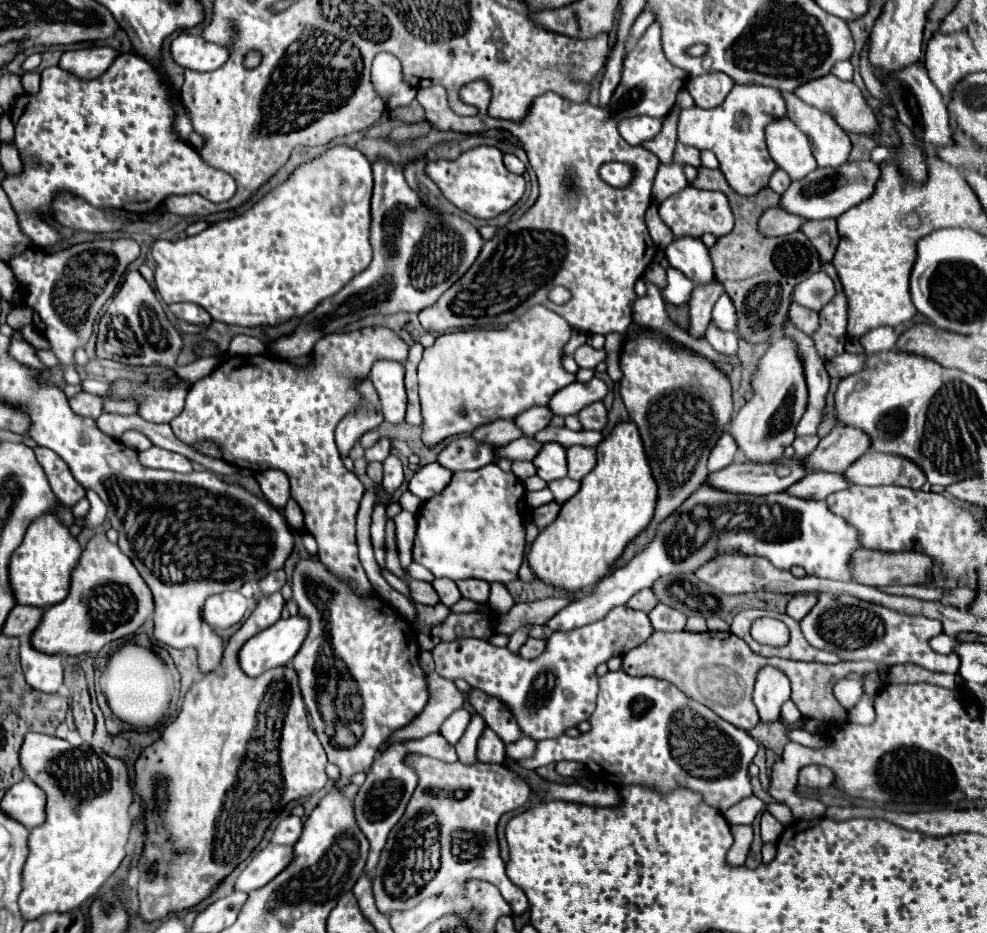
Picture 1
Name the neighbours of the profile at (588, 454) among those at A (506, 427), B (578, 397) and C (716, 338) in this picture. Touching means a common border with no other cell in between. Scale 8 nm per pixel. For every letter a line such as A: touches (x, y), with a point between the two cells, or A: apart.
A: apart
B: apart
C: apart

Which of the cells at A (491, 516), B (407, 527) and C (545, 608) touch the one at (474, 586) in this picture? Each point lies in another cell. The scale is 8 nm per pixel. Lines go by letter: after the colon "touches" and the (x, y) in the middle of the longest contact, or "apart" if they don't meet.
A: touches (474, 578)
B: apart
C: apart

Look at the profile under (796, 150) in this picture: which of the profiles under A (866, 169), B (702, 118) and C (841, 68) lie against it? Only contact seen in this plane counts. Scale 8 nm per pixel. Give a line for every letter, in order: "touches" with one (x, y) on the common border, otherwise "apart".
A: touches (804, 177)
B: touches (766, 141)
C: apart

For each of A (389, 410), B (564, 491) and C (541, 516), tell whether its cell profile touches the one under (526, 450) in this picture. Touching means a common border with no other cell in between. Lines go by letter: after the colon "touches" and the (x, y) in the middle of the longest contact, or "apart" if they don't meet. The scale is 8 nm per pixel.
A: apart
B: apart
C: apart

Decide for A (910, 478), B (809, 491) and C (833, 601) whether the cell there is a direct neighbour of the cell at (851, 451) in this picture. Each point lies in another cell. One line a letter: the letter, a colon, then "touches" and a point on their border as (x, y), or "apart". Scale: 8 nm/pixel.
A: touches (857, 459)
B: touches (826, 471)
C: apart

